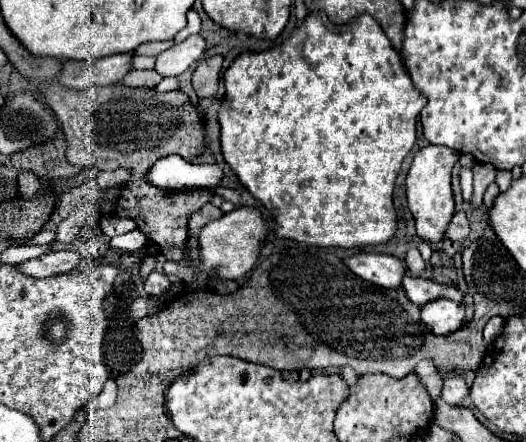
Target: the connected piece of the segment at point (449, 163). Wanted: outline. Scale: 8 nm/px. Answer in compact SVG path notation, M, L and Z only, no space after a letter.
M427 145L423 147L407 173L407 205L415 219L415 231L423 241L441 241L445 229L455 213L453 193L451 193L451 169L457 163L457 151L443 145Z

